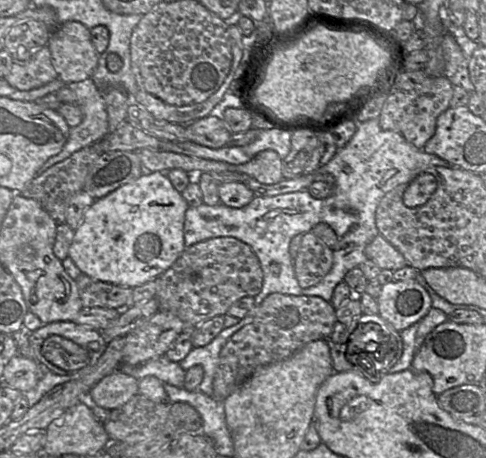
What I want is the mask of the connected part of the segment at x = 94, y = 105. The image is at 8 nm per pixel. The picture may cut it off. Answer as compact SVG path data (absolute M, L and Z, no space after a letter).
M92 79L67 85L76 95L76 105L83 114L82 122L70 127L69 137L62 150L49 158L37 171L37 176L75 152L102 141L109 134L108 116L101 92Z

